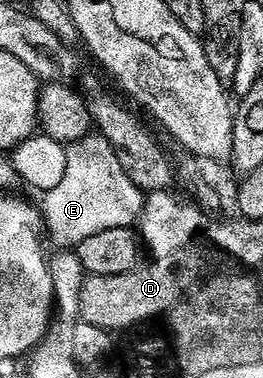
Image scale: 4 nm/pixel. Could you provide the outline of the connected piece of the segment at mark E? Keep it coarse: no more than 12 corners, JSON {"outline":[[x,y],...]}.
{"outline":[[87,137],[42,212],[54,249],[79,248],[145,207]]}

